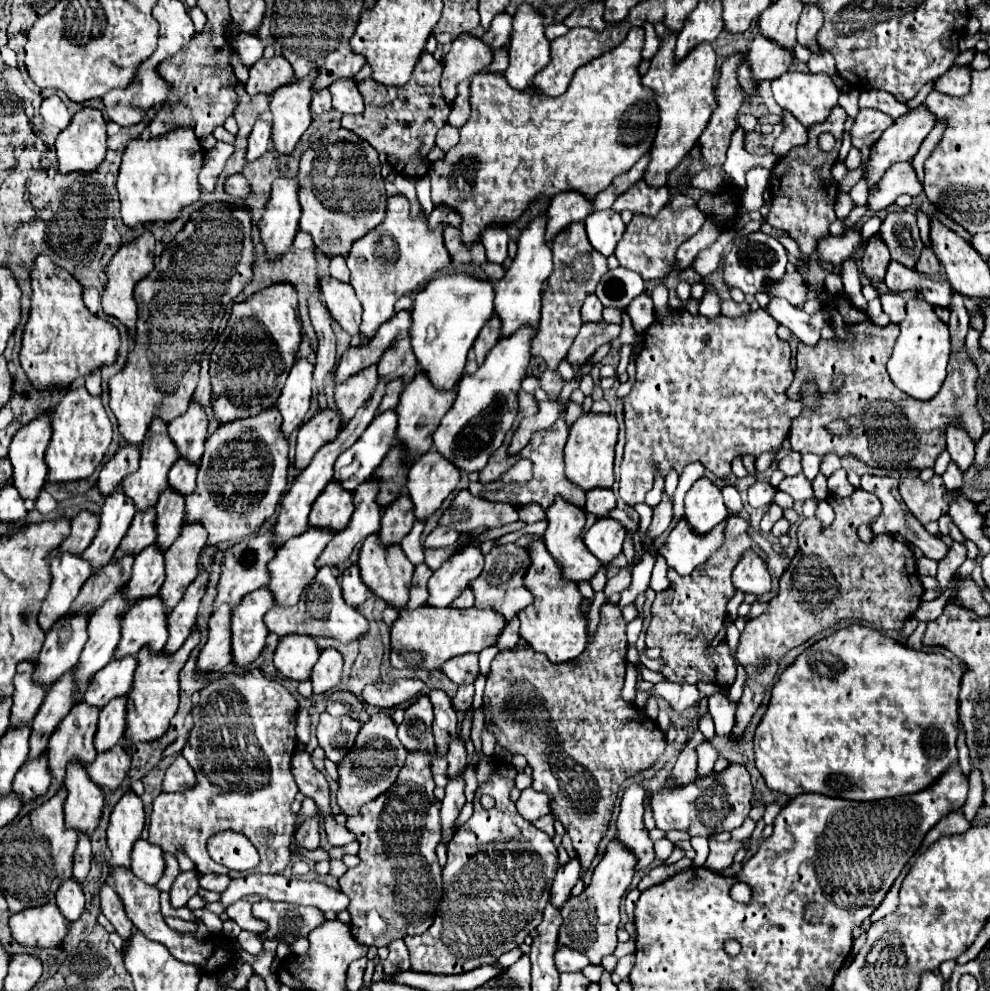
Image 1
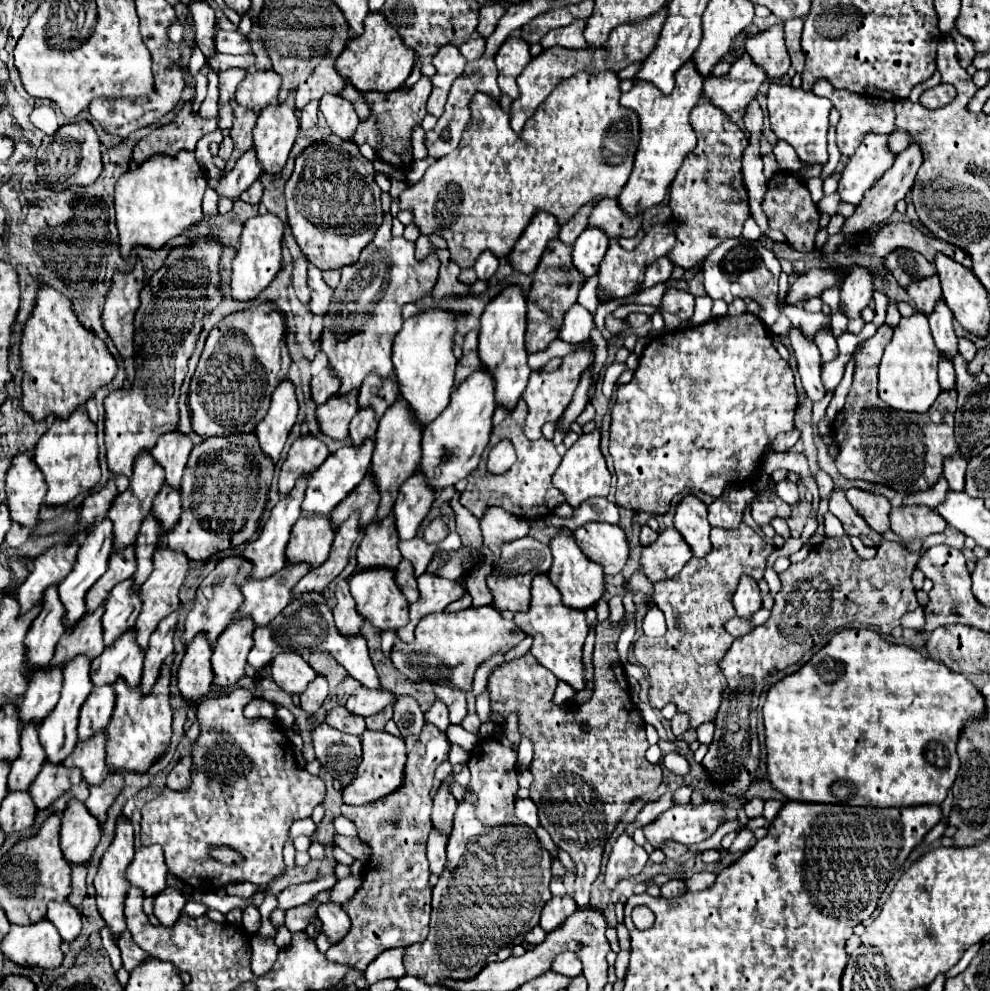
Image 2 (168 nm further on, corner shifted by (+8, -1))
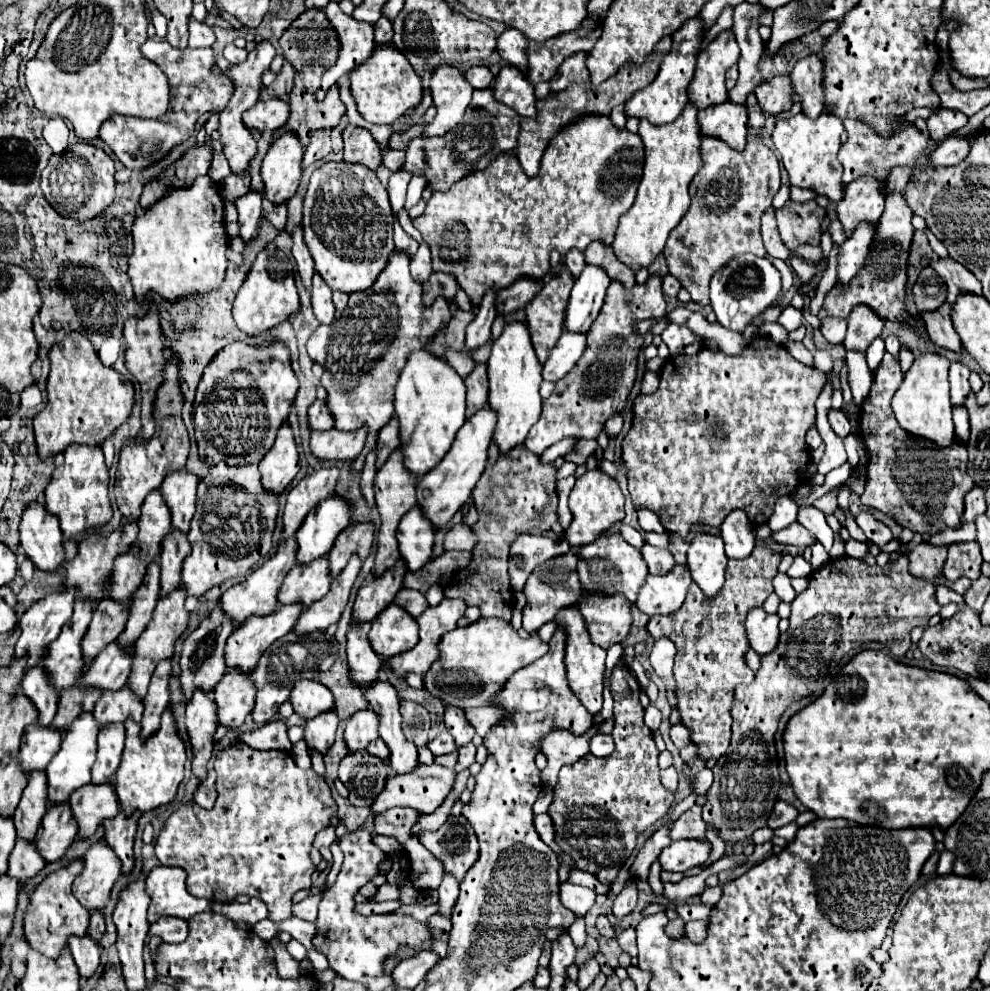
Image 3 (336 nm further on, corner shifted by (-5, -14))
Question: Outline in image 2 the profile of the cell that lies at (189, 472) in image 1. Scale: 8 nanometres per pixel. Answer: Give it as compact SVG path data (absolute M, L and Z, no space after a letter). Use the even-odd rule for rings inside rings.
M164 485L152 505L152 517L156 517L156 521L160 521L160 525L164 523L164 535L168 535L168 529L172 529L172 525L176 525L176 521L180 521L180 513L182 513L180 491Z

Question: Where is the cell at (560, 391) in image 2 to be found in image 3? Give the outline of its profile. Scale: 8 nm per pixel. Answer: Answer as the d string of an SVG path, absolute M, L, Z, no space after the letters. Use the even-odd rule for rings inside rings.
M651 274L645 284L635 284L633 288L625 288L621 282L611 280L601 314L589 328L589 346L581 356L581 362L577 362L577 366L557 382L553 394L543 400L541 418L529 432L525 446L541 456L549 446L567 436L597 438L605 420L621 412L635 382L637 354L643 346L643 338L637 334L633 324L639 320L665 316L665 312L659 274Z

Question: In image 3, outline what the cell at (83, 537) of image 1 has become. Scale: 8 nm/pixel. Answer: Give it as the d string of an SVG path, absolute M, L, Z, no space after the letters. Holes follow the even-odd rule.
M63 588L31 604L31 608L23 614L19 622L21 638L15 646L13 656L29 656L27 668L37 664L37 658L41 658L41 650L45 650L53 642L53 638L57 638L61 626L69 622L73 614L75 594L77 588Z

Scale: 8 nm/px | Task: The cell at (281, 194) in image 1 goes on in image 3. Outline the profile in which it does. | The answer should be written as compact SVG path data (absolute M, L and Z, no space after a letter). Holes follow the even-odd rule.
M269 244L257 254L243 286L237 292L237 298L233 302L235 324L239 326L239 330L257 336L267 332L275 324L283 322L297 310L299 310L299 296L293 282L293 262L277 246Z

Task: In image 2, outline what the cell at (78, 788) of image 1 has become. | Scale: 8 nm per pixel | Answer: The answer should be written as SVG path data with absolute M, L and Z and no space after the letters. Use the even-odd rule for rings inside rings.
M72 799L62 817L60 847L70 865L88 865L102 831L96 817L88 813L84 803Z

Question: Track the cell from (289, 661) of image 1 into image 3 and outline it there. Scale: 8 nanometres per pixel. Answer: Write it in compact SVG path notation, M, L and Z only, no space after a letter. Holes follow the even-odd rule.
M299 680L291 688L289 702L301 718L309 720L325 710L331 710L335 706L333 694L329 692L327 686L323 686L317 680Z

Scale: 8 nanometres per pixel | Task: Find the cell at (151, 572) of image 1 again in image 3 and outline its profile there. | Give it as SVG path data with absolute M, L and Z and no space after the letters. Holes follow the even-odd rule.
M119 640L107 644L93 660L89 674L85 676L85 686L97 686L103 690L119 690L127 684L135 648L123 650Z

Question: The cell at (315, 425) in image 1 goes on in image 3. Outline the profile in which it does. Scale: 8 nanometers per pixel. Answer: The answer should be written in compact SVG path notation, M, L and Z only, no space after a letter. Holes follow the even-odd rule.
M329 466L329 468L315 470L313 474L303 478L295 488L291 488L283 512L285 538L293 536L299 530L309 510L313 510L313 506L317 506L321 498L327 498L329 494L335 492L337 478L339 478L339 468Z

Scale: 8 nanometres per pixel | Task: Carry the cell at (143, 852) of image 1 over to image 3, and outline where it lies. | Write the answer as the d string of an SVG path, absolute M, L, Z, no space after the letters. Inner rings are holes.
M155 866L147 874L145 892L151 896L149 922L157 922L161 916L177 916L183 920L193 918L199 912L211 910L211 902L189 894L185 886L187 874L175 866Z

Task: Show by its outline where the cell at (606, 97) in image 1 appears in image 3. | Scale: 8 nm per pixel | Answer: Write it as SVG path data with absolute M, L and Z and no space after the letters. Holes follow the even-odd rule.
M585 114L569 126L563 126L551 138L537 176L529 178L513 152L501 152L485 170L469 172L447 192L433 192L425 212L413 220L413 226L431 248L433 270L455 274L459 286L477 306L481 294L485 294L489 286L507 288L521 276L543 278L549 268L551 250L565 256L571 248L585 250L593 240L611 244L619 218L635 202L637 186L643 176L643 162L645 146L639 134L617 128L609 116Z

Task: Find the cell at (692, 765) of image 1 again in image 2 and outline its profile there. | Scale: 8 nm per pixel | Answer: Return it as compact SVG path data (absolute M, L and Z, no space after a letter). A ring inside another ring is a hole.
M666 793L666 795L664 795L664 799L660 799L660 801L646 803L646 805L644 805L644 809L638 813L636 821L634 821L632 825L628 825L628 829L626 829L628 837L632 837L632 833L634 833L636 829L640 829L640 827L644 827L644 825L648 825L648 823L656 821L656 817L658 817L660 813L668 811L670 807L672 807L672 793Z

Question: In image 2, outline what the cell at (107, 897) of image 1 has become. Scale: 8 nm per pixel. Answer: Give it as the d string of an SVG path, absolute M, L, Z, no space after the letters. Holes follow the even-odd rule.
M124 931L118 939L118 947L122 951L122 961L124 961L124 969L130 973L130 969L136 969L136 965L142 965L144 961L148 961L148 955L134 943L130 931Z

